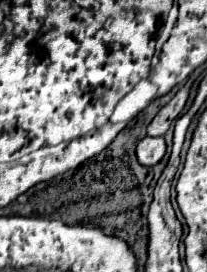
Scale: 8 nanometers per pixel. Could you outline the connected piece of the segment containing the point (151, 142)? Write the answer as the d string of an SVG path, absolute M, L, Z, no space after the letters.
M144 137L136 147L136 157L140 165L152 167L156 165L166 153L166 143L162 137Z

